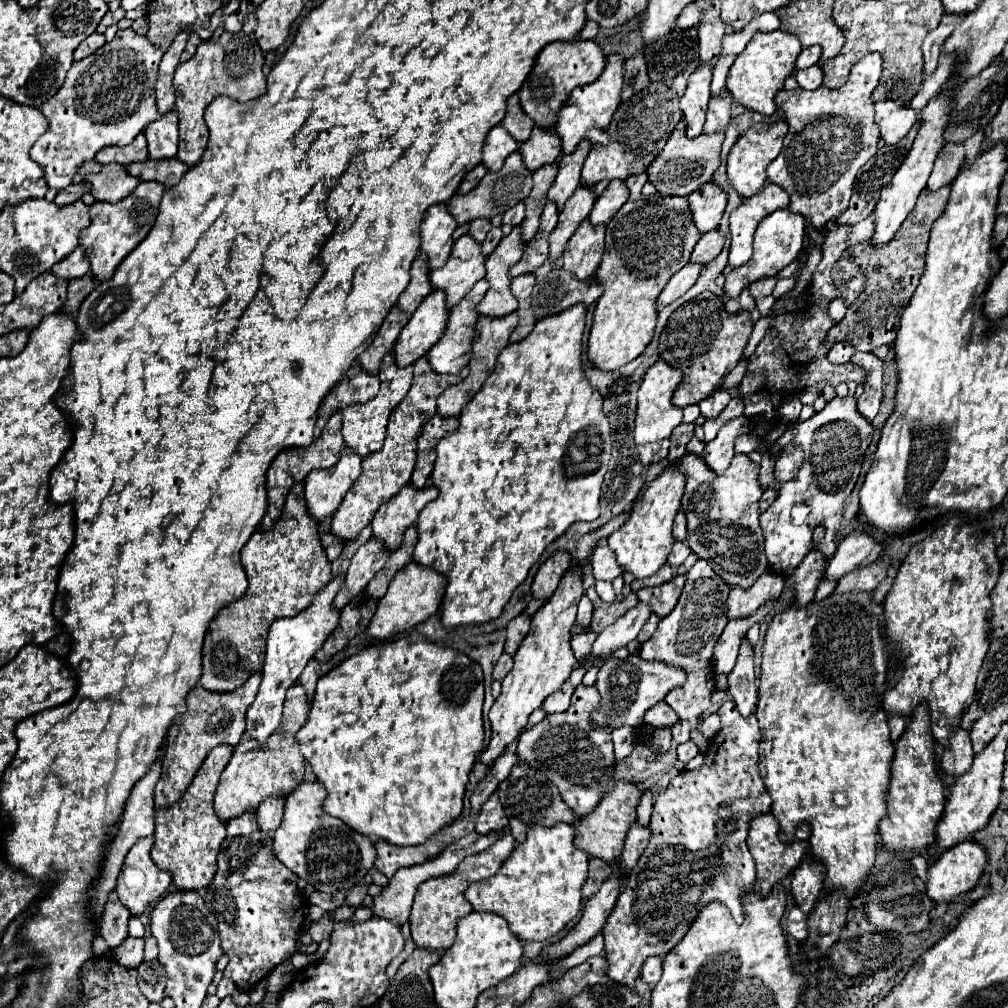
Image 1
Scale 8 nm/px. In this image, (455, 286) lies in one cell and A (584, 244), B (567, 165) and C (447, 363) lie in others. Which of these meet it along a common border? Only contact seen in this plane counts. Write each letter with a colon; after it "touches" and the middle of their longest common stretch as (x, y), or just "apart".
A: apart
B: apart
C: touches (466, 293)

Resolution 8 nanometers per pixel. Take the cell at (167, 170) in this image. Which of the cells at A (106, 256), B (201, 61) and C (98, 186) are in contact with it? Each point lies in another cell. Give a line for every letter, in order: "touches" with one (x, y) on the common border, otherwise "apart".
A: touches (155, 181)
B: touches (182, 161)
C: touches (132, 175)

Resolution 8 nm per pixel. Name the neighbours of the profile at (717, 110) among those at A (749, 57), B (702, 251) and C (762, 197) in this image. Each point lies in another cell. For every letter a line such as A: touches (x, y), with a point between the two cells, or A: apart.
A: touches (730, 94)
B: apart
C: apart

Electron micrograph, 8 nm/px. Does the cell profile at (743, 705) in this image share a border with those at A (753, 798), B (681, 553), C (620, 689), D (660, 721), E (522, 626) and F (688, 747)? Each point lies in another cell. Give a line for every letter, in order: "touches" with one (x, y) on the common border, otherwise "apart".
A: touches (737, 709)
B: apart
C: apart
D: apart
E: apart
F: apart

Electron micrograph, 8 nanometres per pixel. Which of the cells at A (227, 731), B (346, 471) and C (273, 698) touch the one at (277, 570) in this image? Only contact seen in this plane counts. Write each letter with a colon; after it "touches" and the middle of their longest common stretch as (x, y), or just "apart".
A: touches (228, 691)
B: touches (305, 505)
C: touches (287, 616)

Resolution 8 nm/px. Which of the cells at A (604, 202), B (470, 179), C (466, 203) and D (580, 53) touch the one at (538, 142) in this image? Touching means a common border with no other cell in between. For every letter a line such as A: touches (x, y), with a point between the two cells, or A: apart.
A: apart
B: apart
C: touches (523, 162)
D: touches (541, 128)

